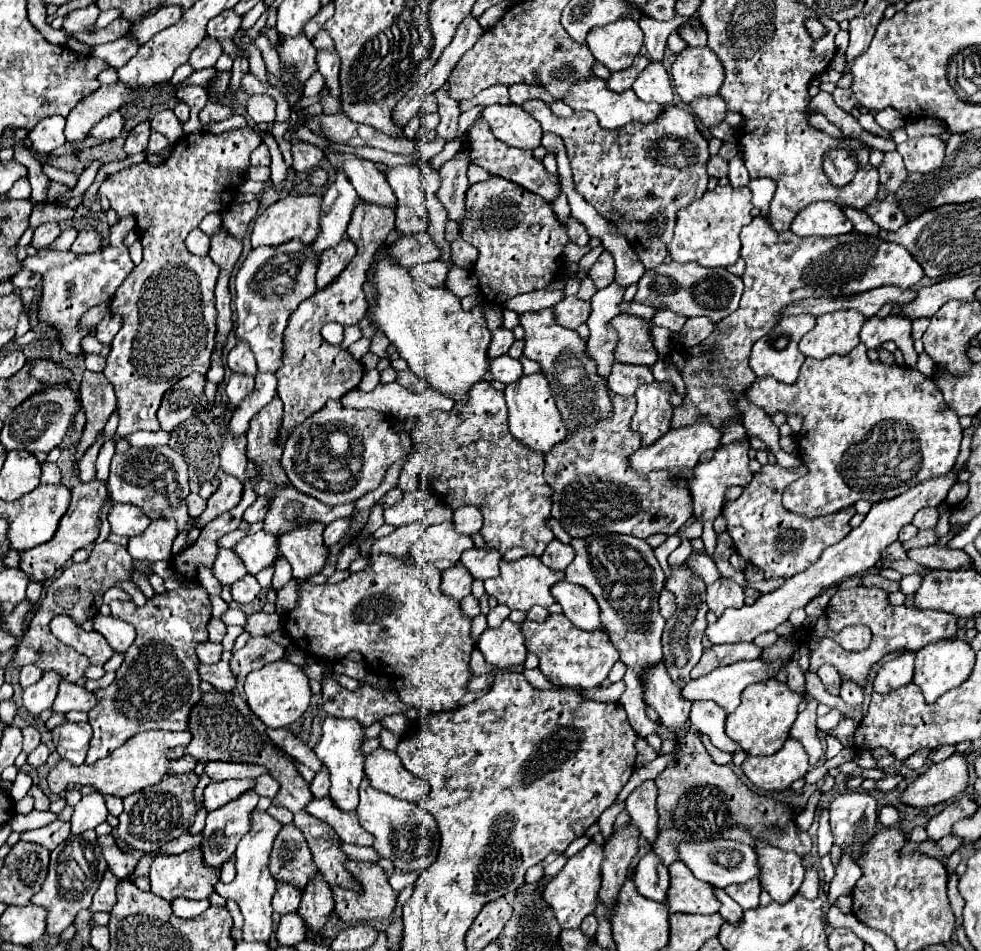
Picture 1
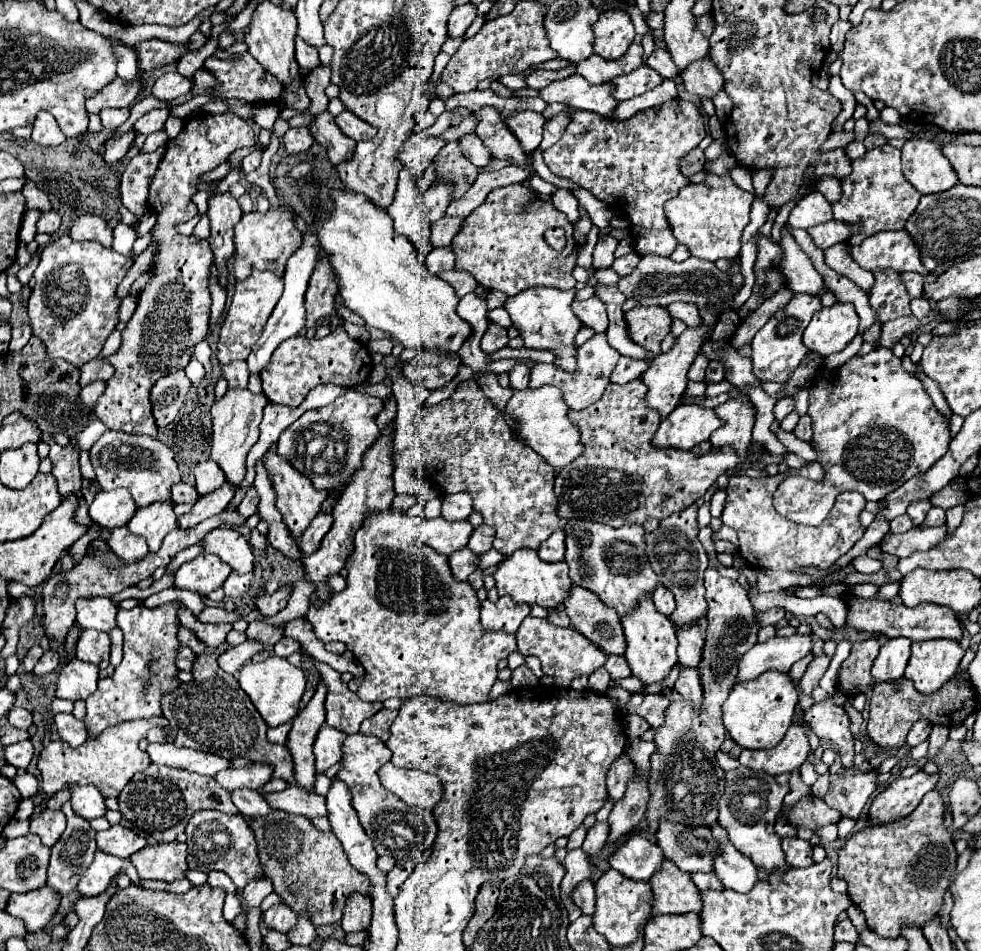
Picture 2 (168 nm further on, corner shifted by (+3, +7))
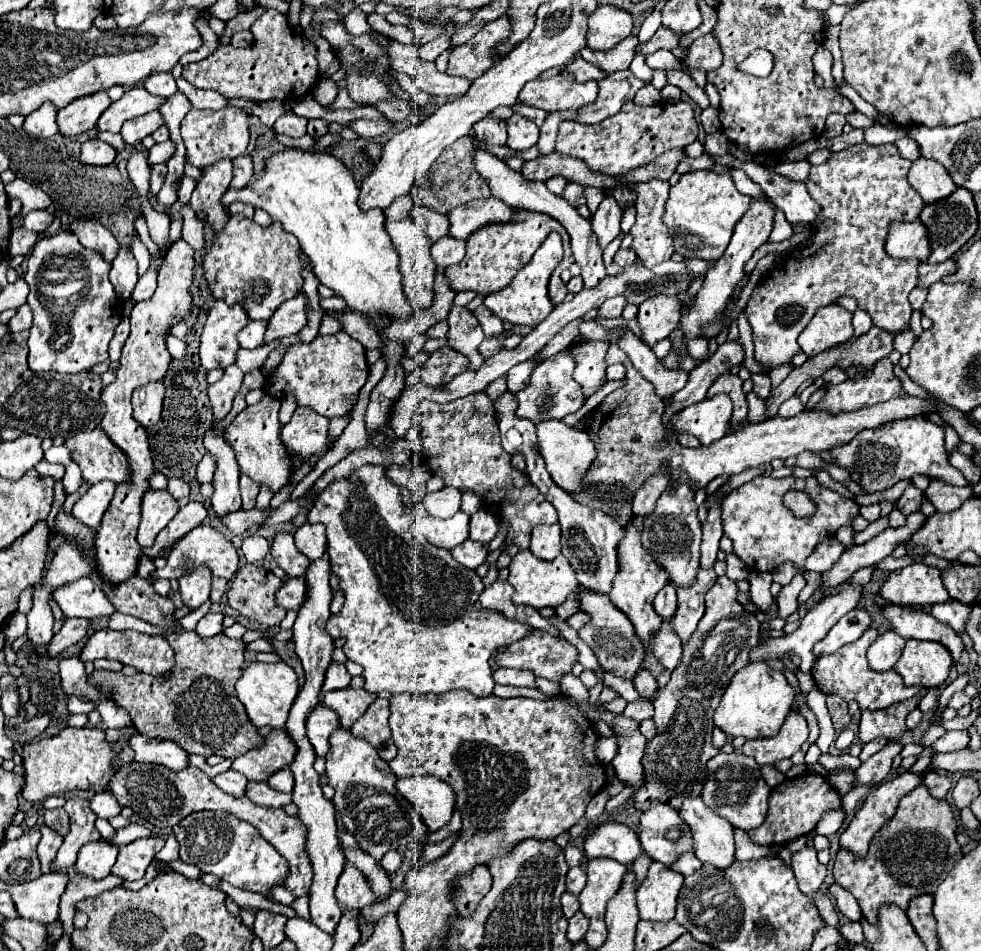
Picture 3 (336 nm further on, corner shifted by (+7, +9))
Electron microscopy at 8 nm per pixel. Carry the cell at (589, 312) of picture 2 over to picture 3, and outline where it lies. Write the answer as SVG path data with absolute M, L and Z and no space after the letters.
M610 297L610 299L606 299L606 301L600 305L600 313L598 313L598 315L600 315L600 317L606 317L606 319L610 319L610 317L620 317L626 305L628 305L626 297Z

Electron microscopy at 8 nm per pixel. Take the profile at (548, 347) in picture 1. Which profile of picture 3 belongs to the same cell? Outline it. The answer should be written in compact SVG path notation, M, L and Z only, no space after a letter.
M550 233L546 241L538 247L534 257L526 267L518 271L518 275L502 289L496 293L490 293L484 297L484 305L500 319L506 319L518 327L536 327L542 323L548 313L554 309L554 303L548 297L548 281L556 265L562 261L562 239L558 233Z

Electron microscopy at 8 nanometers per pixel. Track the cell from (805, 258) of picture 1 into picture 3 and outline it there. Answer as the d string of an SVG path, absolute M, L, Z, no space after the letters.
M894 221L886 239L886 251L894 259L918 257L926 261L930 255L930 241L926 239L926 227L922 221Z

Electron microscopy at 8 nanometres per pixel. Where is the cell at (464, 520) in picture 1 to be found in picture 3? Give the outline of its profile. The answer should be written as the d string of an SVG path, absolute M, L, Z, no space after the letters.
M444 487L440 491L434 493L426 493L424 497L424 507L432 517L438 519L448 519L452 517L456 511L460 511L460 497L462 493L458 489L452 487Z

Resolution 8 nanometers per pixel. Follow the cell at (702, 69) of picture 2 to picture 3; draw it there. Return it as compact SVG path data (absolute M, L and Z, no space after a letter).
M714 33L702 35L698 37L690 49L688 49L688 57L684 59L688 67L692 69L702 69L702 71L714 71L722 65L722 51L720 51L720 43L716 39Z

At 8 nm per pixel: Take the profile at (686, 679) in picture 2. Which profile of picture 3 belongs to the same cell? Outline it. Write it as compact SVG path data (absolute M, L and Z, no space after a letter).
M662 621L662 631L654 635L654 655L664 669L674 669L682 657L682 641L670 631L670 621Z

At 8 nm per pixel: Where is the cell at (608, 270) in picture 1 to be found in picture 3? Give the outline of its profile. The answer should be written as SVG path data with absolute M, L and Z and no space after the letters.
M604 197L604 201L600 203L596 215L592 217L592 229L598 237L600 247L604 249L614 237L620 235L620 221L622 221L622 207L612 199L612 197Z

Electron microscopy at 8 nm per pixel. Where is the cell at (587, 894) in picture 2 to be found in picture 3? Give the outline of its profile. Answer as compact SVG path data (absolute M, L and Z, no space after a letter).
M570 867L566 875L566 891L570 891L572 895L580 895L578 891L582 891L584 885L586 885L586 871L582 867Z

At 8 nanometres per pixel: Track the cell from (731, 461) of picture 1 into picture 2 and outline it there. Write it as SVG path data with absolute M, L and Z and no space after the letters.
M746 397L730 399L718 405L716 415L724 421L724 425L710 437L712 447L730 445L742 459L752 443L752 427L754 427L754 411Z

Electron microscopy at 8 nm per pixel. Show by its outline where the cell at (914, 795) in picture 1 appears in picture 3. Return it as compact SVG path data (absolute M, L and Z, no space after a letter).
M906 771L906 773L898 775L898 777L894 777L892 781L884 781L884 783L880 783L876 789L872 789L872 791L868 793L868 797L864 799L862 807L856 811L854 819L850 821L850 825L846 827L846 831L840 835L840 847L846 849L846 851L850 851L850 853L854 853L854 855L858 855L858 857L866 857L868 843L870 843L872 835L874 835L888 819L892 819L892 815L896 813L898 801L900 801L906 793L910 793L914 787L918 787L920 783L922 783L922 779L920 779L916 773Z

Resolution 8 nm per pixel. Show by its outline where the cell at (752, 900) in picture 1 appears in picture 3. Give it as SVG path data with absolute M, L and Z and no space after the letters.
M688 795L678 815L692 831L694 853L702 863L712 863L718 869L726 869L734 863L734 827L710 811L700 795Z

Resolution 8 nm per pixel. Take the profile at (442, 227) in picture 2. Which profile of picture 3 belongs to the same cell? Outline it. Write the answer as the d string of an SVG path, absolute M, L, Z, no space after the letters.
M496 197L476 199L462 207L456 207L450 217L450 235L456 239L468 239L480 227L492 223L510 223L518 209L508 207Z

